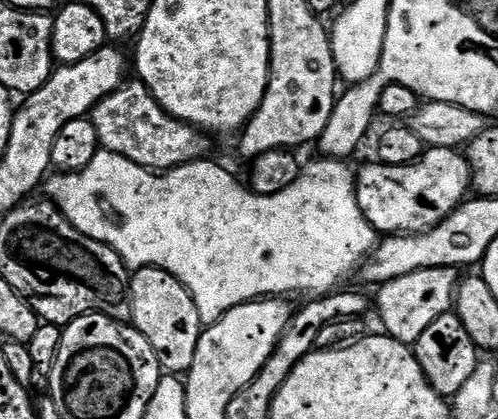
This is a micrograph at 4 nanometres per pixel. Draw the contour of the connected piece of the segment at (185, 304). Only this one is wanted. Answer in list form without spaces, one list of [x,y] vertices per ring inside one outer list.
[[[139,266],[130,276],[130,319],[148,345],[152,345],[163,372],[185,376],[196,357],[196,345],[204,330],[196,301],[192,301],[188,289],[164,269]]]

